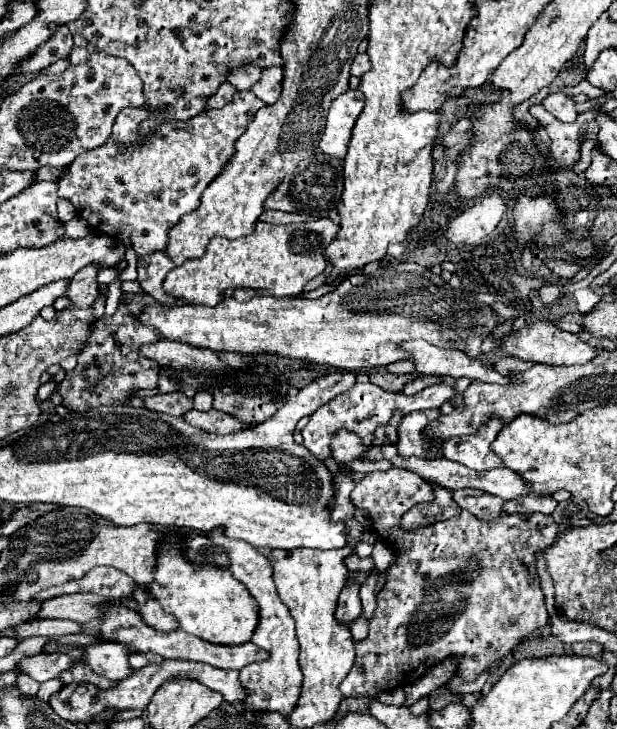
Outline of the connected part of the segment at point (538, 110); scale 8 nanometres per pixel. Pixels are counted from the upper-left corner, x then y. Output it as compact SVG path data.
M534 104L528 108L528 112L542 124L542 128L546 128L552 144L550 144L550 156L558 161L563 170L572 167L572 164L580 158L580 144L578 144L578 130L582 124L586 124L588 120L592 120L592 114L580 112L576 122L560 122L558 118L550 116L550 112L546 112L542 108L542 104Z

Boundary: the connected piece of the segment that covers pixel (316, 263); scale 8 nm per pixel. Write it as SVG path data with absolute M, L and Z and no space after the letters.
M330 218L286 226L258 222L254 234L236 240L214 238L202 258L188 260L168 272L164 290L188 304L200 306L216 306L226 288L256 288L278 298L300 296L304 286L328 266L324 248L338 232L340 224L334 224Z

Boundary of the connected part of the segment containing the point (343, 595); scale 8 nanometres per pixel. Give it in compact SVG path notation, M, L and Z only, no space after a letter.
M346 582L346 586L340 592L338 598L338 608L336 608L336 618L338 622L350 624L358 614L360 614L360 586L358 582Z

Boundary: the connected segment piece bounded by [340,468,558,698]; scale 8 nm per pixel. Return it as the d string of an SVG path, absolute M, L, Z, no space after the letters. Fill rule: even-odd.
M390 468L386 472L372 472L372 474L368 474L366 478L362 478L356 484L350 500L352 500L352 504L356 508L366 510L370 514L370 522L372 522L374 532L380 538L386 538L386 544L392 548L392 552L396 552L396 562L394 562L394 566L388 568L388 572L386 572L386 584L378 592L378 606L376 606L376 610L374 610L374 614L370 618L370 632L368 632L368 636L364 640L360 640L360 642L354 642L354 646L356 646L356 660L354 660L352 670L348 672L348 676L340 684L340 692L344 696L364 696L366 694L366 696L374 698L382 690L392 690L396 686L408 686L410 682L418 680L430 666L438 664L444 658L454 658L456 660L456 666L458 666L456 668L456 676L464 678L466 682L474 682L482 672L488 670L490 664L498 662L502 656L508 656L524 638L528 638L528 634L532 634L534 630L542 628L548 622L548 610L546 610L546 602L544 602L544 592L540 588L540 578L538 578L538 570L536 570L536 556L528 556L528 554L534 554L534 552L532 552L532 548L526 548L526 530L530 530L532 536L536 536L546 526L558 526L552 516L546 516L546 514L540 514L540 512L534 512L534 514L528 514L528 516L522 516L522 514L502 514L502 516L494 518L492 522L484 522L484 520L478 520L468 510L460 510L460 516L454 516L450 520L440 520L440 522L436 522L430 528L424 528L424 530L418 530L418 532L404 532L404 530L400 530L400 518L402 518L402 514L408 512L414 504L432 502L434 500L434 488L424 478L418 478L418 474L410 474L408 470L402 470L402 468ZM462 572L466 572L466 582L452 580L452 576L462 574Z

